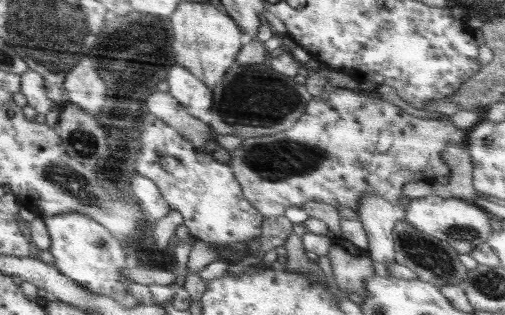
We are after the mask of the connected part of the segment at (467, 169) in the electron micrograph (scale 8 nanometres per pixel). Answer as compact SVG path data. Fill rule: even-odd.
M449 145L440 152L444 164L450 167L448 184L440 188L440 196L465 196L464 201L472 202L478 198L484 199L473 186L473 164L467 148Z

